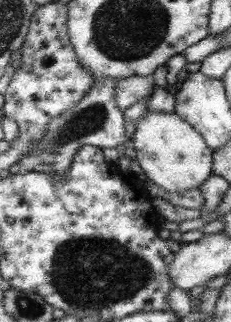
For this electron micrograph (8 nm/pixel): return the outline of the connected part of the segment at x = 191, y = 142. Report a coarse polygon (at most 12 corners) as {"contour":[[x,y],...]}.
{"contour":[[147,111],[131,139],[168,193],[201,189],[214,151],[175,111]]}

